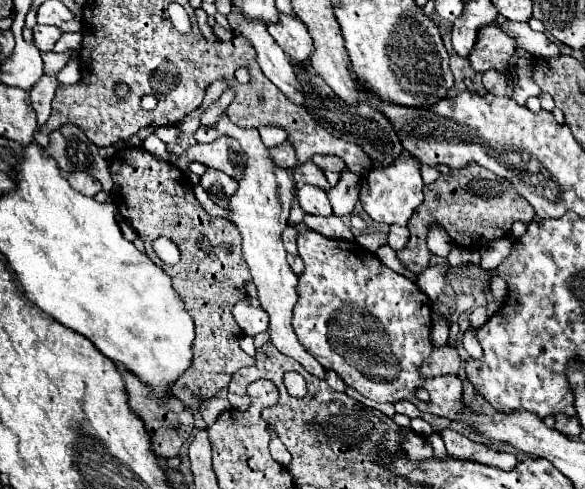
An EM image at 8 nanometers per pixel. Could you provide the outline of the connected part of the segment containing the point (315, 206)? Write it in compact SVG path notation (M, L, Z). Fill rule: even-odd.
M302 186L296 192L300 208L306 214L320 214L320 216L332 216L330 202L324 190L318 190L316 186Z

